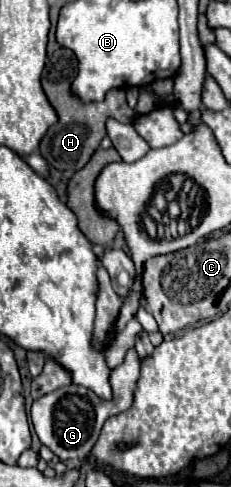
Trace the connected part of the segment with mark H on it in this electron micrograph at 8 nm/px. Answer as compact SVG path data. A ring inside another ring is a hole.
M61 47L47 59L45 71L41 75L43 91L49 99L49 103L55 107L55 111L59 115L59 121L43 137L39 153L49 161L51 167L55 167L59 171L79 171L87 165L87 161L97 151L101 139L107 133L105 131L105 121L109 117L115 117L121 123L125 119L127 119L127 123L133 123L133 109L129 109L129 105L127 105L125 89L109 91L105 101L101 101L101 103L87 103L87 121L85 121L85 103L79 101L79 97L75 97L73 91L71 91L71 83L75 81L77 71L79 71L79 63L77 63L75 53L71 53L71 49L67 49L67 47ZM123 105L127 105L127 111L125 111Z

